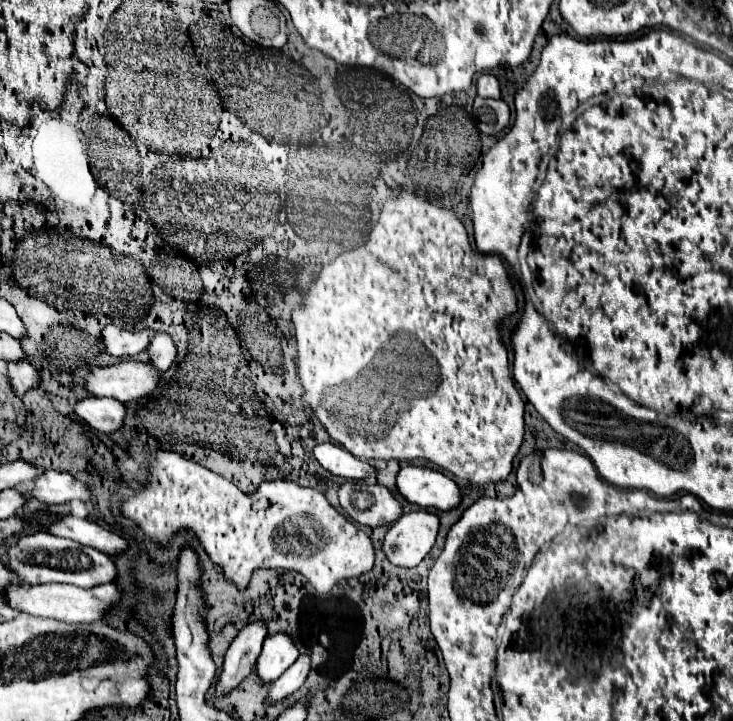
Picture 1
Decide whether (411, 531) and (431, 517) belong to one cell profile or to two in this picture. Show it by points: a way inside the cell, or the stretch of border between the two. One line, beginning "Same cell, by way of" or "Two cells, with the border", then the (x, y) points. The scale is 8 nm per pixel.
Same cell, by way of (420, 521)

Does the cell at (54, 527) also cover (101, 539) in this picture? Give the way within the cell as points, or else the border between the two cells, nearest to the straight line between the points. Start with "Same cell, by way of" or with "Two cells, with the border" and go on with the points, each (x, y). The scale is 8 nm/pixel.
Same cell, by way of (66, 532)

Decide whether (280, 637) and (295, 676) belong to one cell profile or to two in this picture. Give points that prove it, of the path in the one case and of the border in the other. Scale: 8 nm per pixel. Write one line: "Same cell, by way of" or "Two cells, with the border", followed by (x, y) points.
Two cells, with the border (270, 684), (276, 682), (277, 678), (280, 678), (281, 674), (284, 674), (285, 670), (288, 670), (289, 666), (295, 663), (300, 653)

